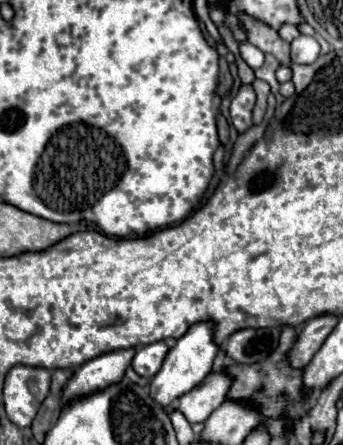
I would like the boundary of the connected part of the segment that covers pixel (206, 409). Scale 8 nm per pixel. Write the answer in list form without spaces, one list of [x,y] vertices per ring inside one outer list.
[[[224,371],[210,373],[200,385],[178,399],[178,411],[188,419],[188,423],[204,423],[208,415],[224,403],[230,383],[232,379],[228,379]]]

